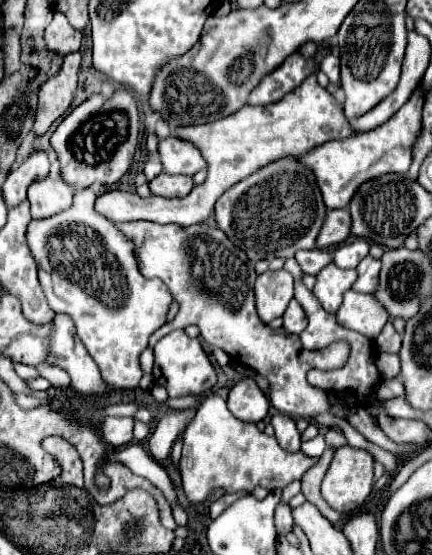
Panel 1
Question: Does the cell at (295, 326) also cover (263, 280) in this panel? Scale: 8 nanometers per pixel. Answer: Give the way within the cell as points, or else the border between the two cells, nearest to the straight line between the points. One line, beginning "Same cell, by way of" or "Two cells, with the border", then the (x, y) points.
Two cells, with the border (283, 317), (286, 308), (288, 308), (290, 300), (293, 299)

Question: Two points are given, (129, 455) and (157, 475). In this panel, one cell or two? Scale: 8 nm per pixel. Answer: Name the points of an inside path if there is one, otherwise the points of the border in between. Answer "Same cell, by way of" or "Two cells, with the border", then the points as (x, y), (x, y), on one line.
Same cell, by way of (143, 464)

